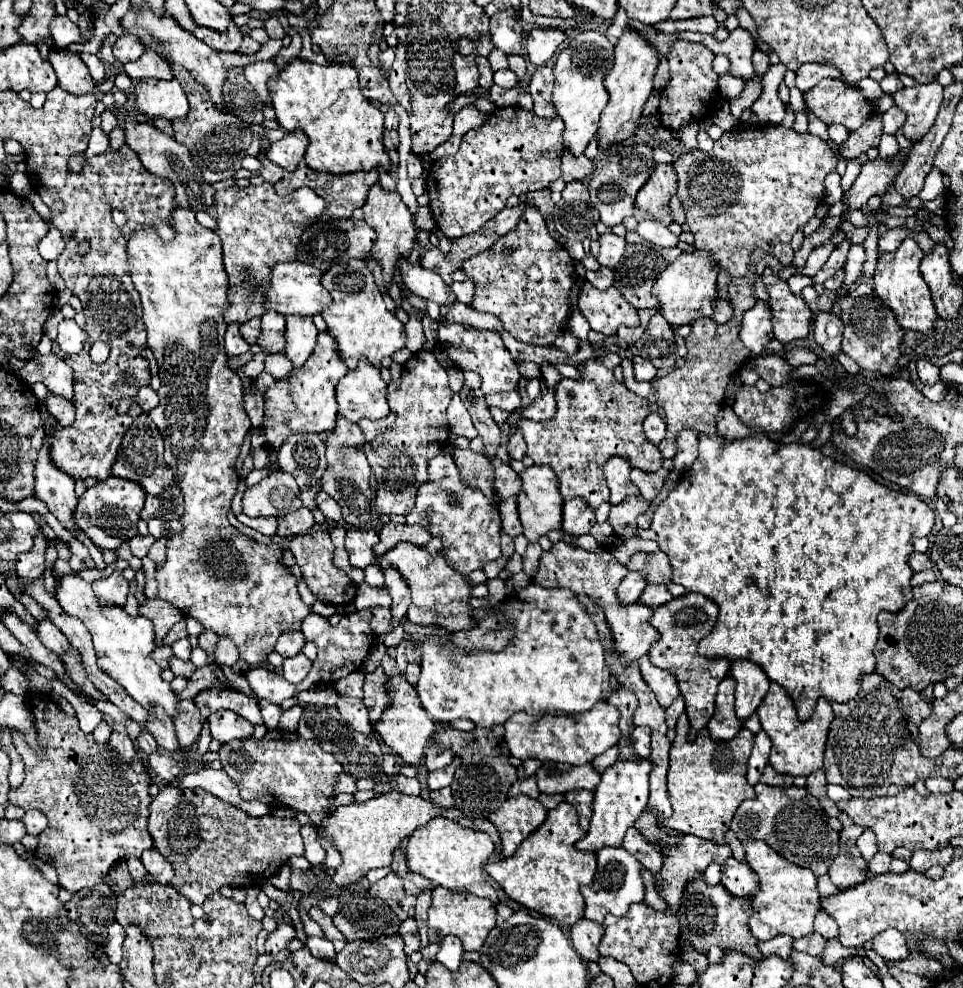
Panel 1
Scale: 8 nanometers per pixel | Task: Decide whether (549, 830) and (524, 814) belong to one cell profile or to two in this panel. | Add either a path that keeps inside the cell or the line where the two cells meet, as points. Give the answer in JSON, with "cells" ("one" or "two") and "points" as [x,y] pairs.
{"cells":"two","points":[[503,858],[509,858],[509,856],[515,854],[521,842],[524,842],[525,838],[528,838],[545,822],[548,812]]}

